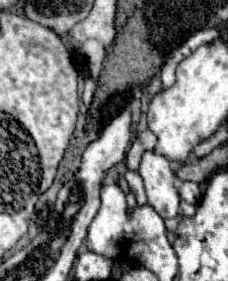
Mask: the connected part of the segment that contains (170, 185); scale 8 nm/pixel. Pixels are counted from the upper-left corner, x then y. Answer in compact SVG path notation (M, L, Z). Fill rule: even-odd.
M146 150L142 154L142 162L138 168L142 180L148 204L162 216L172 218L180 212L180 196L176 190L176 176L172 172L172 164L168 158L162 158L162 154L156 154L152 150Z

